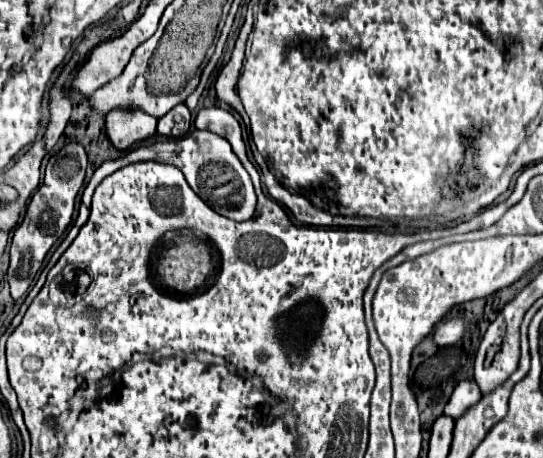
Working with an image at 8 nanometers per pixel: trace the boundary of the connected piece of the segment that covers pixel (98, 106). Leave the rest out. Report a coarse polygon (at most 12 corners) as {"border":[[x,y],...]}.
{"border":[[128,63],[120,77],[90,95],[100,115],[114,107],[144,109],[154,117],[184,103],[202,71],[176,95],[152,95],[148,65]]}

